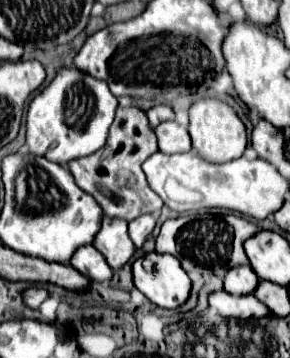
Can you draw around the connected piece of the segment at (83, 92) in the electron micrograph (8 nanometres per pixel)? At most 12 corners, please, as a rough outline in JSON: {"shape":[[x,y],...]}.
{"shape":[[74,67],[30,103],[28,151],[64,167],[106,145],[116,103]]}

